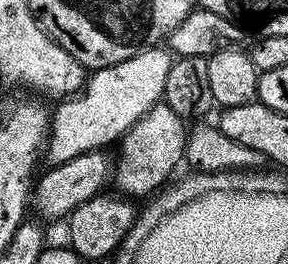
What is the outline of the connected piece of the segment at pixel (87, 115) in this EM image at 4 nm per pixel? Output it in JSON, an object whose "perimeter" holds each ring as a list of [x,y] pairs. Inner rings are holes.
{"perimeter":[[[151,46],[116,66],[95,69],[81,90],[65,97],[59,103],[62,105],[53,109],[44,145],[45,163],[63,164],[68,158],[99,151],[119,141],[148,109],[159,103],[173,61],[165,47]]]}

